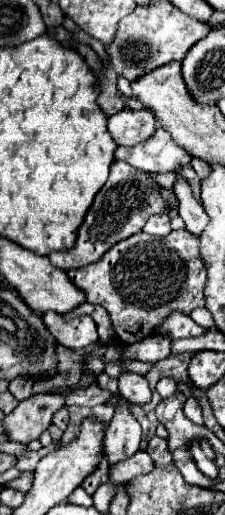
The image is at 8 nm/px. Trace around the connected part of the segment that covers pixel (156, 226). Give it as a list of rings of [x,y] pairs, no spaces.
[[[164,214],[164,216],[150,216],[150,220],[144,226],[144,232],[152,234],[152,236],[158,236],[158,238],[168,236],[172,232],[172,228],[170,228],[170,216],[168,214]]]

